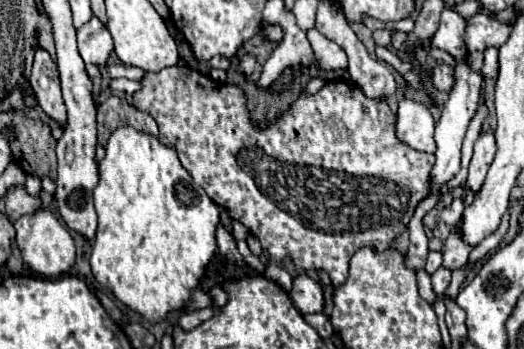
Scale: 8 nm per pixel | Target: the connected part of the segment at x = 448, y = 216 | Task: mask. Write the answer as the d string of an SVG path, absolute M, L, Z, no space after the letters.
M460 198L452 200L450 206L446 206L442 212L440 212L440 220L446 222L448 226L456 226L458 220L462 218L462 212L464 212L464 202Z

